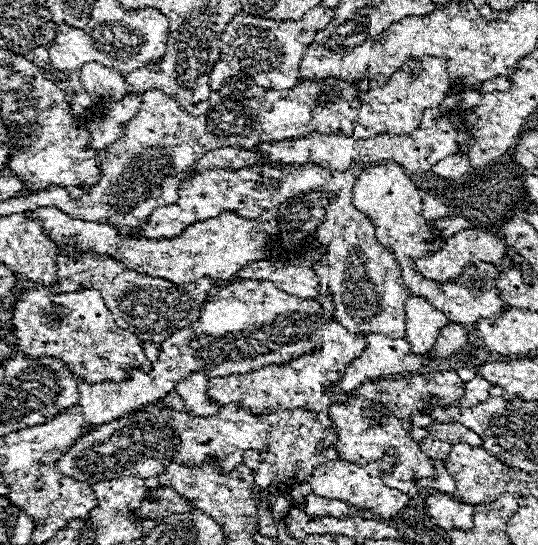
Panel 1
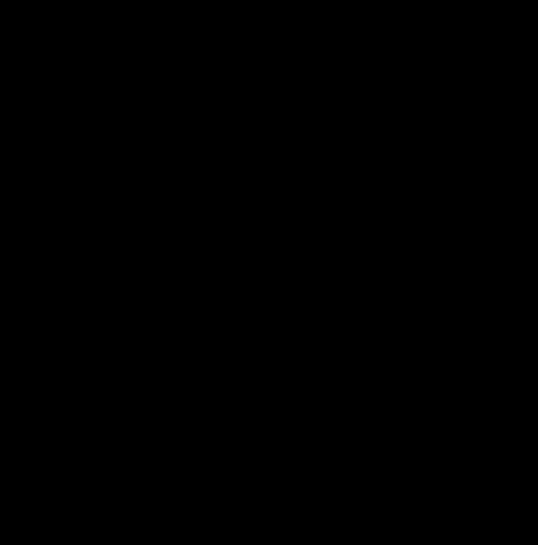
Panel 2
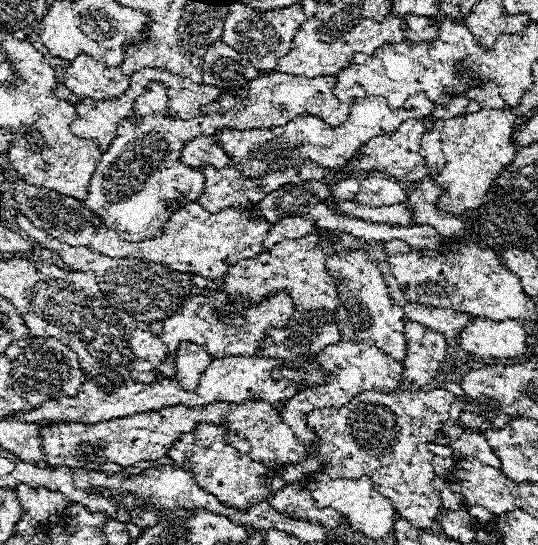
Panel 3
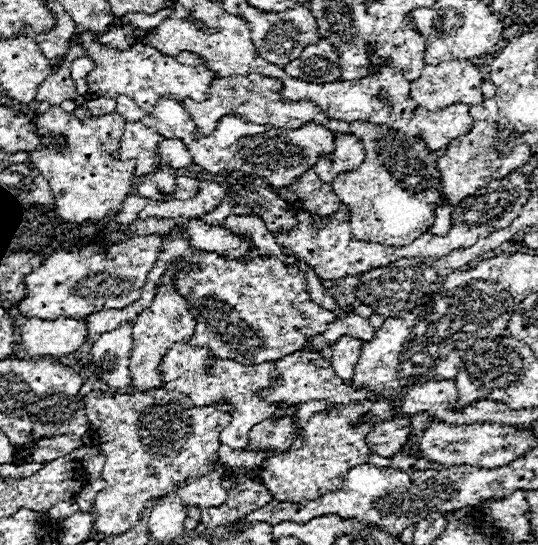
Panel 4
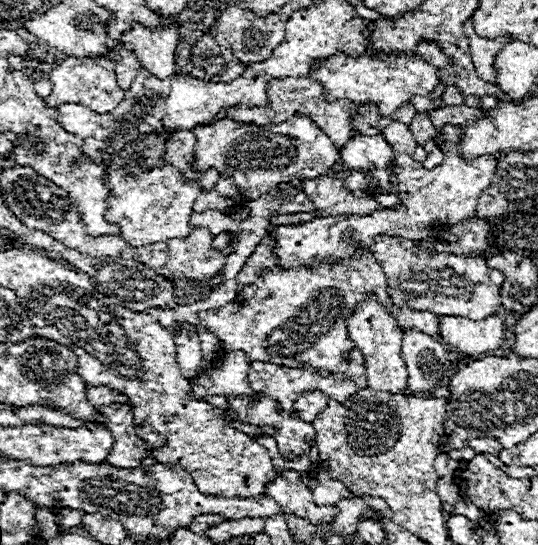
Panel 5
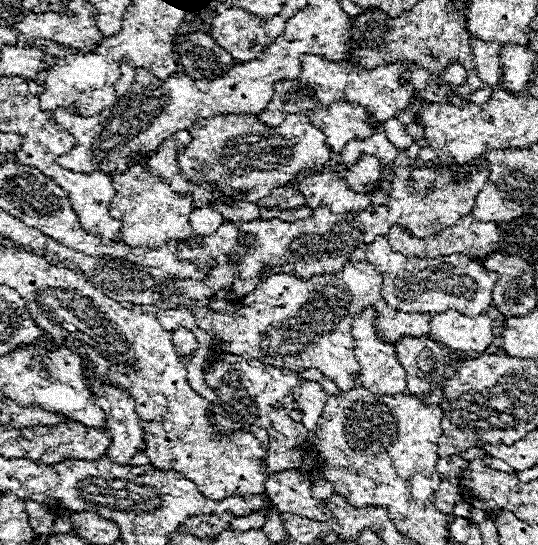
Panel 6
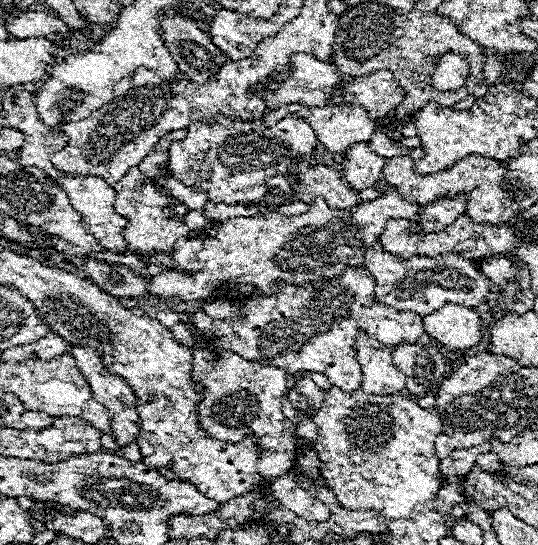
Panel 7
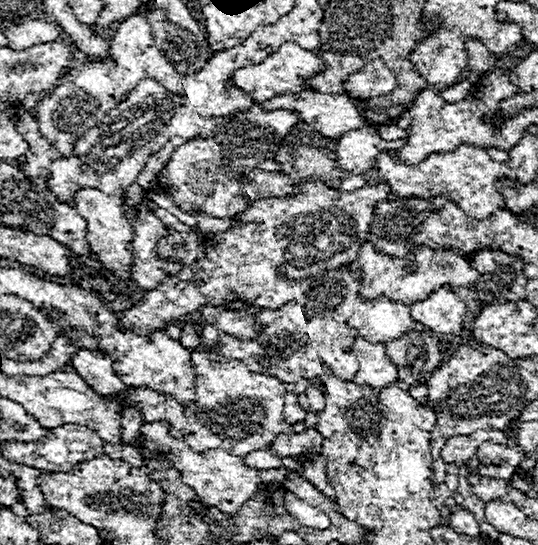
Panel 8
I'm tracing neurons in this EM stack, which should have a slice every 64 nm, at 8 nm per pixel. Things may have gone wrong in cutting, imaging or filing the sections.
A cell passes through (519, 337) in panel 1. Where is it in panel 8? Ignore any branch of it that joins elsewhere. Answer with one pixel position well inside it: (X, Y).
(445, 313)

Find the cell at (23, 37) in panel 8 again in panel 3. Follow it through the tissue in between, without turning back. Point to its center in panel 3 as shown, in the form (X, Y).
(96, 25)

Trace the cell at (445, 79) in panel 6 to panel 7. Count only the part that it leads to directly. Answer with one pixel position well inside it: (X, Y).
(453, 70)

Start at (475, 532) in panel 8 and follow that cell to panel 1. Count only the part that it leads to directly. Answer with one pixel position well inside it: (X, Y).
(444, 512)

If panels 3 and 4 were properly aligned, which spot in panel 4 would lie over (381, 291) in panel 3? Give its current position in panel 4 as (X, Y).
(156, 291)

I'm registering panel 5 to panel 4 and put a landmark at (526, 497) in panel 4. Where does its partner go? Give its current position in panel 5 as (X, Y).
(11, 497)

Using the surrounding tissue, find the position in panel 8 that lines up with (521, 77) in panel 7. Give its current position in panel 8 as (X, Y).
(517, 66)

